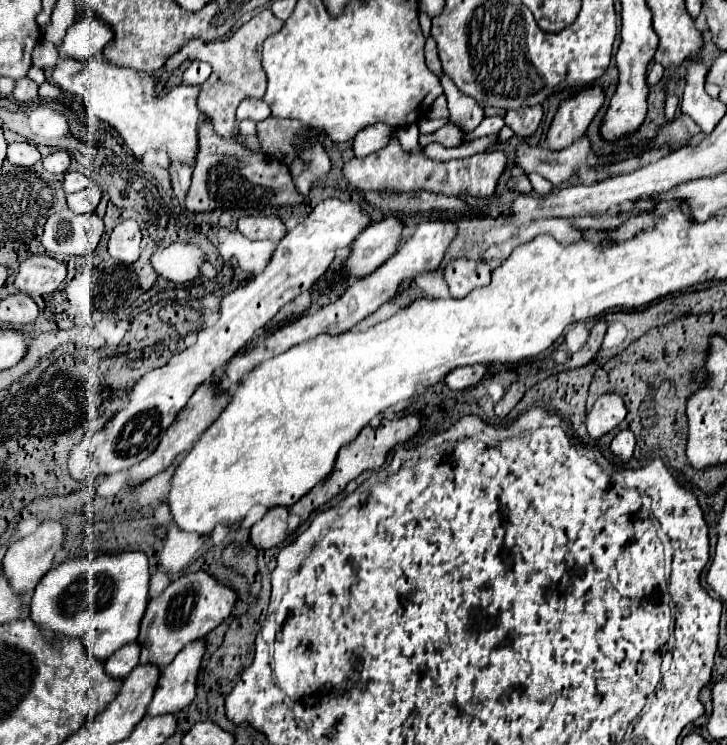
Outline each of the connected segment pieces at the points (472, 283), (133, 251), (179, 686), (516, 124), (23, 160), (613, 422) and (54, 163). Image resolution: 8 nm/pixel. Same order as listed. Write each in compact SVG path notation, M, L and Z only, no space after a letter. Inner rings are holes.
M459 258L445 268L445 282L451 288L453 298L463 298L471 290L487 286L491 282L491 266L481 260L475 262Z
M125 220L115 226L115 230L109 236L109 254L123 262L133 264L139 258L139 244L141 244L141 230L135 220Z
M195 642L195 646L187 646L167 670L161 670L159 682L153 694L153 700L147 708L147 716L163 716L175 714L187 708L195 698L195 682L201 658L205 654L205 644Z
M529 106L527 110L509 110L505 116L505 124L517 136L531 136L543 118L541 106Z
M15 142L7 146L7 158L17 166L33 166L41 158L41 154L37 146L29 142Z
M603 394L587 414L587 432L591 438L601 438L623 422L627 410L619 394Z
M57 150L57 152L49 154L47 158L43 158L43 168L47 172L53 172L53 174L63 174L69 168L69 160L71 158L69 158L69 154L65 150Z

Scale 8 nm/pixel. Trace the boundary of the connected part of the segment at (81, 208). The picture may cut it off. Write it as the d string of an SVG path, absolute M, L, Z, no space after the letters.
M93 184L93 186L85 188L85 190L79 190L79 192L73 192L73 194L67 196L67 204L69 204L69 208L75 214L95 212L99 200L101 200L101 188L97 184Z

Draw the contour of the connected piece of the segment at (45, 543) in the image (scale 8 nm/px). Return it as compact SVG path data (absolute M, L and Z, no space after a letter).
M41 522L39 528L33 534L29 534L23 540L19 540L19 542L9 546L9 550L7 550L5 558L3 558L3 576L7 578L9 586L19 596L33 594L33 590L39 584L39 580L51 570L53 556L63 546L63 532L65 532L65 528L63 528L61 522Z

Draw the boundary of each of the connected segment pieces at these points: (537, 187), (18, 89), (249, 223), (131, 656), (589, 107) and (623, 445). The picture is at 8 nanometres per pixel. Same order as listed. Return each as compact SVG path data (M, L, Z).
M531 172L531 174L527 174L529 176L529 180L531 180L531 184L533 184L533 190L537 192L537 194L549 194L551 192L551 188L553 188L553 184L549 182L549 180L545 180L543 176L539 176L539 174L535 174L535 172Z
M19 78L15 80L13 88L13 98L17 102L33 102L37 98L37 84L29 78Z
M245 216L239 218L239 232L249 240L275 240L279 242L287 228L277 216Z
M133 642L131 646L123 646L123 650L119 650L119 654L113 654L107 662L105 662L105 672L111 678L127 678L127 674L139 664L139 644Z
M593 84L591 88L585 88L575 96L563 100L547 132L549 148L551 150L567 148L577 138L581 138L587 126L591 124L593 116L597 114L597 110L603 106L603 100L605 100L605 94L599 84Z
M631 430L619 432L611 442L611 452L623 462L627 462L633 456L633 448L635 448L635 436Z

